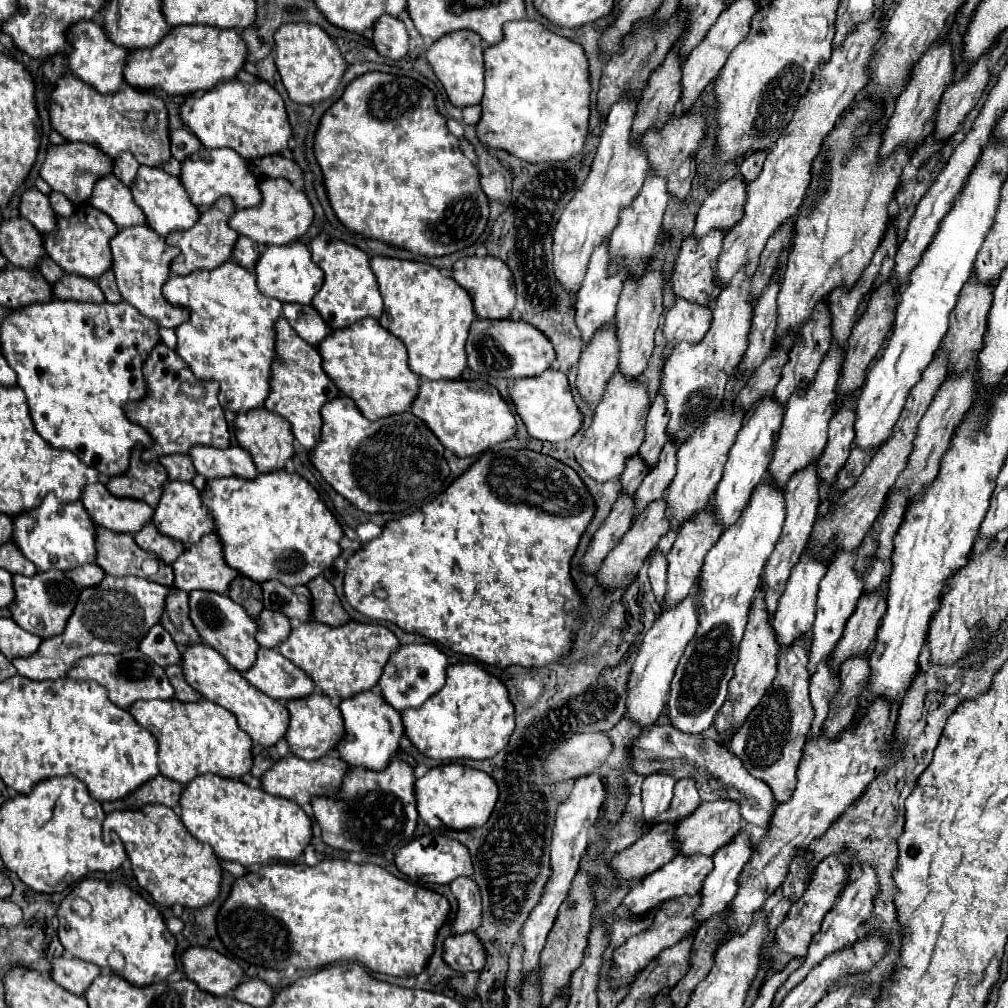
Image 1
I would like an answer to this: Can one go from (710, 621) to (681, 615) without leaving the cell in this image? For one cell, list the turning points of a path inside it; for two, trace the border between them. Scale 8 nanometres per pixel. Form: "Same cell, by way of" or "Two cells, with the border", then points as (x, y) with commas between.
Two cells, with the border (670, 694), (670, 685), (681, 656), (685, 653), (688, 643), (693, 641), (697, 633), (700, 612), (699, 600), (702, 596), (699, 590)

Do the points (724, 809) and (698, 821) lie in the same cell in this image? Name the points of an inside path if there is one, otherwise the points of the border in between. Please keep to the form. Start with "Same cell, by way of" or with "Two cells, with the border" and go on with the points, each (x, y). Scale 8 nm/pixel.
Same cell, by way of (699, 819)

